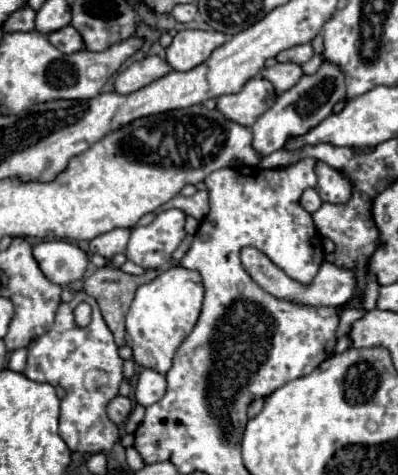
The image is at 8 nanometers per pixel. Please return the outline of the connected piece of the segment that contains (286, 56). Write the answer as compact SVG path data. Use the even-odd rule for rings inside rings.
M305 43L305 45L295 45L295 47L291 47L291 49L285 49L285 51L281 51L275 59L279 61L279 63L283 63L283 61L291 61L291 63L305 63L305 61L309 61L313 57L313 47L309 45L309 43Z

